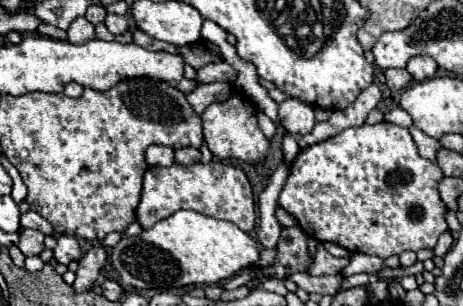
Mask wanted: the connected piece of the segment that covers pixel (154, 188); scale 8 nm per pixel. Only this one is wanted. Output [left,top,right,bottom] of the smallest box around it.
[137,160,255,232]

